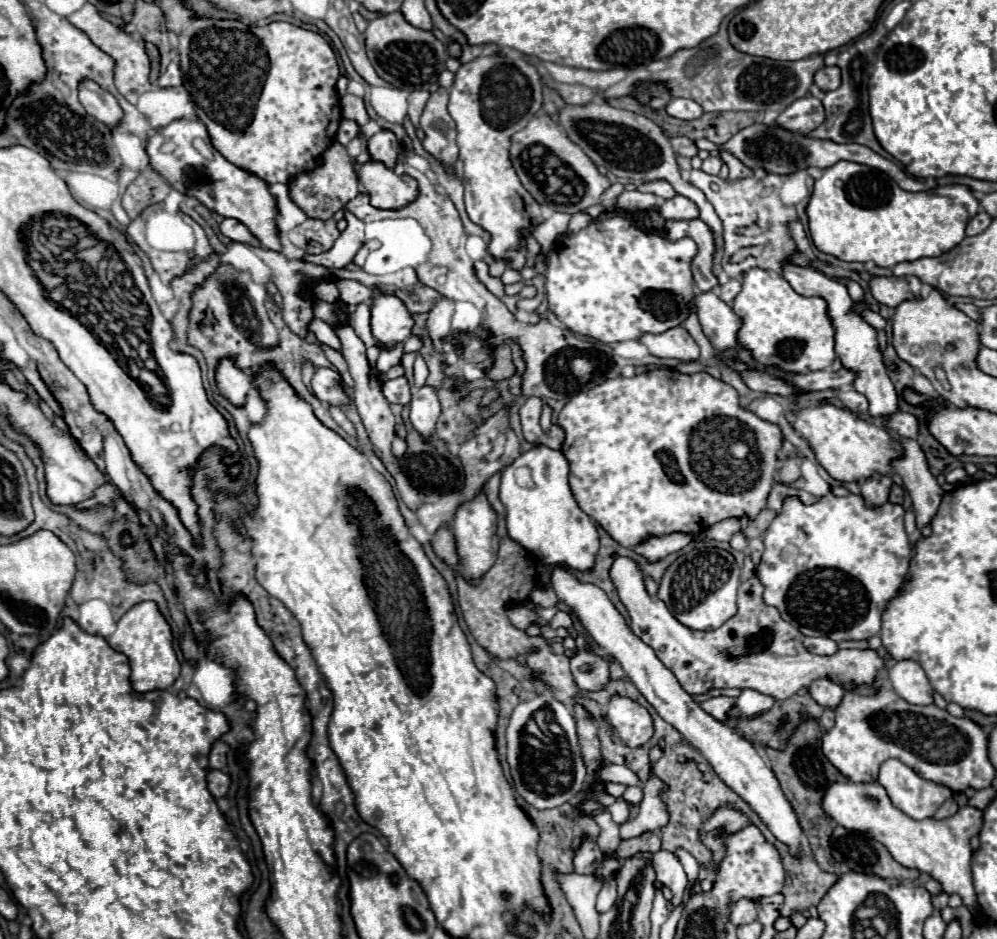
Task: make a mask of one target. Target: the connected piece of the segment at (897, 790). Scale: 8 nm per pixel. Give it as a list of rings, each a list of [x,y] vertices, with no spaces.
[[[888,759],[882,763],[878,783],[886,787],[896,807],[916,821],[932,817],[946,799],[954,797],[950,787],[918,777],[898,759]]]

